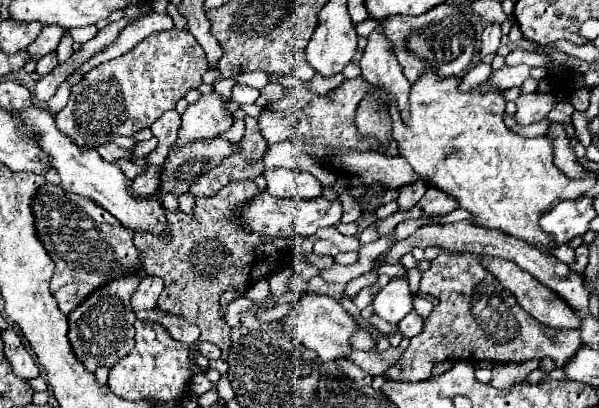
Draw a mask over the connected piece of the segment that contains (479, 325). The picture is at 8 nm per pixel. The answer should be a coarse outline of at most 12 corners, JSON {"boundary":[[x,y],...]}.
{"boundary":[[476,254],[438,256],[440,302],[384,376],[444,360],[558,366],[582,346],[526,314]]}

